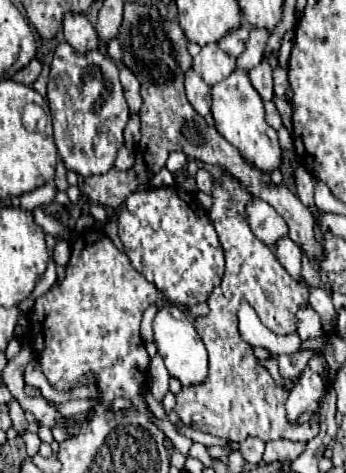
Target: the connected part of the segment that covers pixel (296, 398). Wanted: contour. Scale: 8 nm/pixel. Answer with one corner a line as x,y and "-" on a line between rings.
304,370
286,400
288,420
294,422
304,412
314,414
320,406
322,396
326,394
326,388
328,388
328,382
324,380
324,376
320,376
314,370

